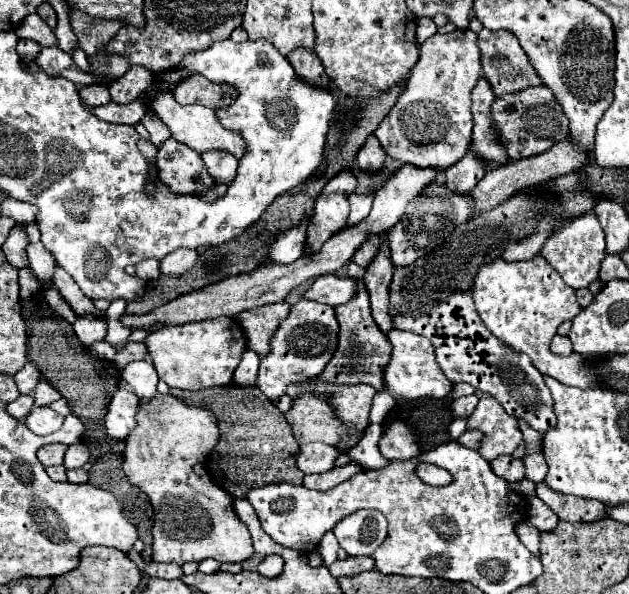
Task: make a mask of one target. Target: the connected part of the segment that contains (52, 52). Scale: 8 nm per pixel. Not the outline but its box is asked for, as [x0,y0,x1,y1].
[35,48,73,78]

